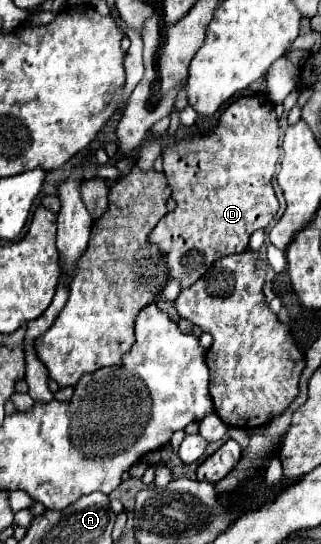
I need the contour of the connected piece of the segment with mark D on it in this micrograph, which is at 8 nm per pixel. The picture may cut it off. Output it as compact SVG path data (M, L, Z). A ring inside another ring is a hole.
M243 96L231 102L221 114L219 126L213 130L213 134L205 138L185 136L185 140L165 146L163 172L167 176L167 186L171 188L171 198L177 202L177 208L165 214L161 222L151 230L149 242L159 246L161 260L167 264L167 280L177 280L181 290L191 288L217 258L247 250L249 236L255 230L269 226L279 210L279 202L271 186L277 158L277 114L273 104L263 96Z

